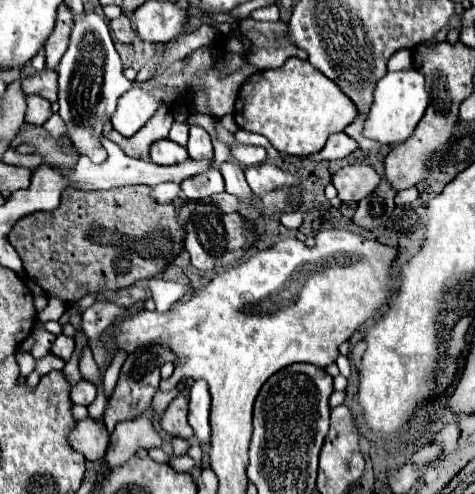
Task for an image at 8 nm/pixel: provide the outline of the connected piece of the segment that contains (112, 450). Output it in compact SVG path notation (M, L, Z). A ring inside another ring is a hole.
M151 408L147 412L143 412L141 416L137 416L133 420L125 420L115 426L115 430L111 434L111 444L109 444L109 450L105 456L109 466L121 466L139 448L161 446L163 440L159 436L159 432L147 420L153 420ZM135 420L141 420L141 422L135 422Z

